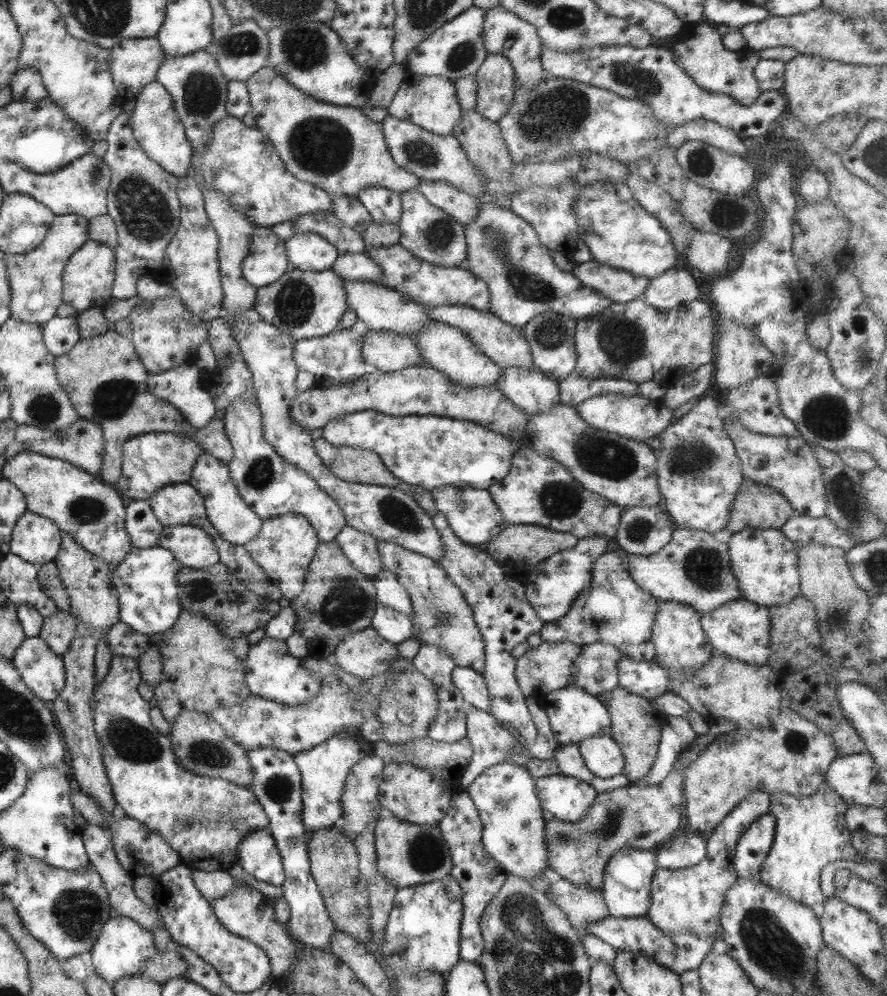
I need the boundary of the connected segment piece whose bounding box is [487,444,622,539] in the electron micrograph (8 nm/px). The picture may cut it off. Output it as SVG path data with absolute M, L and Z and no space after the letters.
M523 445L511 458L510 472L502 480L487 488L494 502L502 511L504 518L514 525L533 524L552 531L569 532L576 537L602 535L615 536L621 523L621 507L606 500L603 496L586 490L571 474L568 469L556 460L552 460L533 448Z

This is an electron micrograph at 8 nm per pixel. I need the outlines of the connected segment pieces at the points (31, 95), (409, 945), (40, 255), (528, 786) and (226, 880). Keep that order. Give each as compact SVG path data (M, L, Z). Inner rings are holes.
M20 67L9 83L17 101L38 101L48 98L41 73L32 67Z
M450 874L437 881L398 888L392 912L385 926L381 958L395 974L405 966L408 972L433 970L446 976L461 961L460 929L462 922L462 887Z
M76 214L55 216L41 246L26 254L6 254L9 280L12 283L12 319L44 325L63 302L63 272L68 259L88 238L89 220Z
M512 761L495 764L476 777L465 792L470 795L480 821L482 821L482 845L490 857L497 860L508 874L522 878L533 877L538 874L551 875L549 866L547 866L549 863L547 862L545 831L547 817L541 808L534 780L522 765L514 764Z
M191 868L191 877L201 895L212 902L214 899L222 898L230 894L234 887L252 888L245 882L241 882L226 871L205 871Z

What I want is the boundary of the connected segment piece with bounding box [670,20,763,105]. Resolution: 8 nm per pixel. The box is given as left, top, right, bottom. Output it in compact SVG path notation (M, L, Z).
M703 20L697 24L690 25L682 32L680 38L672 44L672 52L681 62L681 67L686 74L706 92L718 92L728 95L740 104L754 104L763 94L759 87L754 69L761 59L757 51L744 48L740 51L726 49L722 44L723 36L715 29L713 24Z

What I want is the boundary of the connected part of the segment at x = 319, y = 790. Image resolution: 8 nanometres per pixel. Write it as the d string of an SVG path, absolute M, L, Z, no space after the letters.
M334 734L322 744L293 755L302 778L304 796L302 821L305 830L313 834L317 830L341 823L342 812L344 812L342 811L342 792L344 792L346 777L350 774L350 767L370 753L373 753L373 743L363 736L340 738Z

